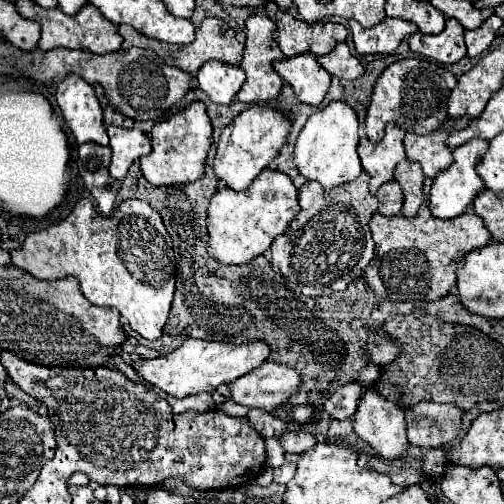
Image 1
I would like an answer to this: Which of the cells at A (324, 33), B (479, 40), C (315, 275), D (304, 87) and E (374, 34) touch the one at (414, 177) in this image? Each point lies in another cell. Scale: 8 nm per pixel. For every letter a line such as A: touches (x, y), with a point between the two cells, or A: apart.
A: apart
B: apart
C: touches (402, 194)
D: apart
E: apart

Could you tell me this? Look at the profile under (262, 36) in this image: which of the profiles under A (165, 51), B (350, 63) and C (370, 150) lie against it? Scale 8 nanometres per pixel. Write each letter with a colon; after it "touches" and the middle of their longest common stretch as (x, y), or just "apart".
A: touches (242, 54)
B: apart
C: apart

